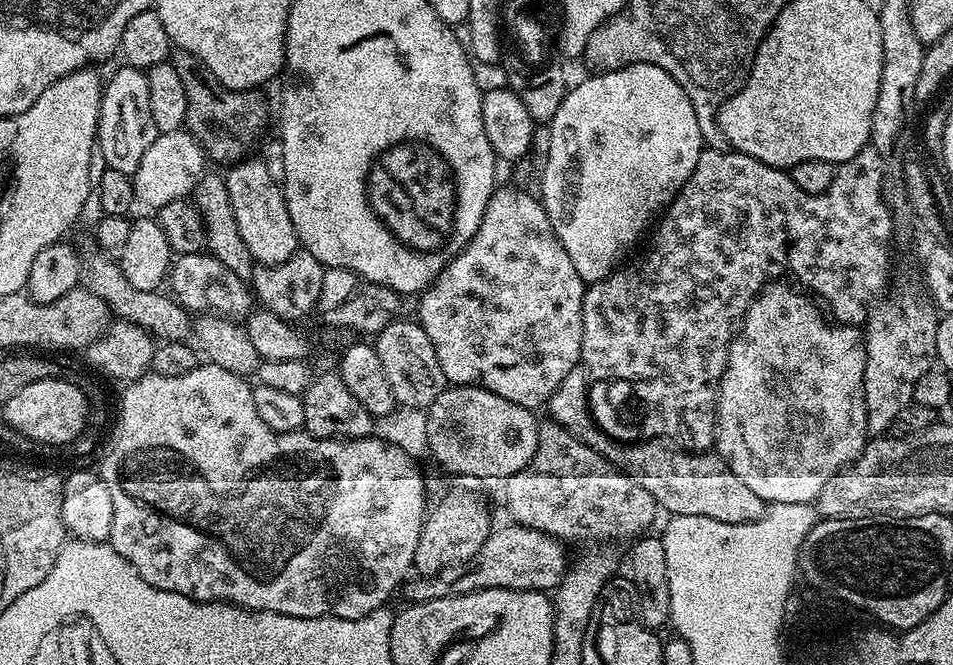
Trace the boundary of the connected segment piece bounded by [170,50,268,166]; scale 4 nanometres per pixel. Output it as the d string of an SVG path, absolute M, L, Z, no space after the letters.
M173 51L170 63L178 70L182 78L182 87L186 89L187 131L204 147L204 155L209 161L217 160L223 166L240 163L253 155L252 147L260 140L264 127L268 124L268 104L264 101L263 91L249 90L239 92L233 88L222 86L194 54Z

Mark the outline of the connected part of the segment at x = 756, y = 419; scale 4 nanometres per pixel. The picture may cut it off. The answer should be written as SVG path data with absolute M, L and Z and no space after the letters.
M769 282L760 289L728 345L728 366L716 393L714 452L769 505L812 504L834 473L856 463L870 439L864 397L866 350L859 327L833 322L807 291L784 283L788 282Z

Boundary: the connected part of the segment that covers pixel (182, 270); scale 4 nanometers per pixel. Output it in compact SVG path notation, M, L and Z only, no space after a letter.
M203 251L186 252L175 257L170 269L170 288L171 284L170 292L176 303L192 314L215 314L240 322L254 308L254 296L245 277L234 274L234 270L222 266L222 262Z

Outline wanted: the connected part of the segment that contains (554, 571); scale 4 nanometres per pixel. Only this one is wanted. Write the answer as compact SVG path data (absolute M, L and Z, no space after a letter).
M508 522L505 528L497 527L488 533L486 542L478 550L478 554L465 564L455 564L453 568L442 570L433 576L420 576L416 580L409 579L408 600L413 604L421 604L443 596L457 596L463 592L478 590L526 590L527 592L548 592L555 590L568 570L570 556L567 556L565 545L533 528L523 528L515 522Z

